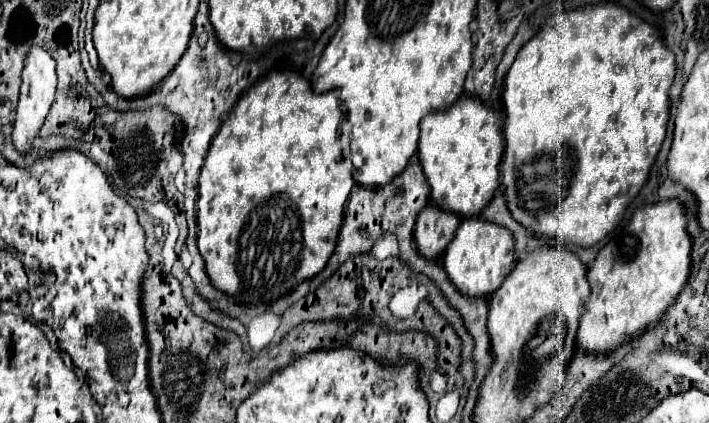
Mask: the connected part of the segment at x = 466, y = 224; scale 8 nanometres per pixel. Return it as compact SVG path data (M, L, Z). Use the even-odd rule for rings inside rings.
M478 217L462 219L454 239L444 251L444 269L450 281L456 285L456 289L460 289L460 293L468 293L472 297L486 297L488 293L494 293L508 277L514 263L516 257L512 233L506 227L482 221Z

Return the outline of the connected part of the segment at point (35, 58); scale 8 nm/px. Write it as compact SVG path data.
M32 45L26 59L24 59L24 69L22 69L22 87L20 87L20 101L16 107L16 117L14 117L14 145L18 151L30 151L34 145L34 139L38 137L38 131L42 127L44 117L48 115L48 109L54 101L54 91L56 91L56 61L50 57L50 53L42 47Z

